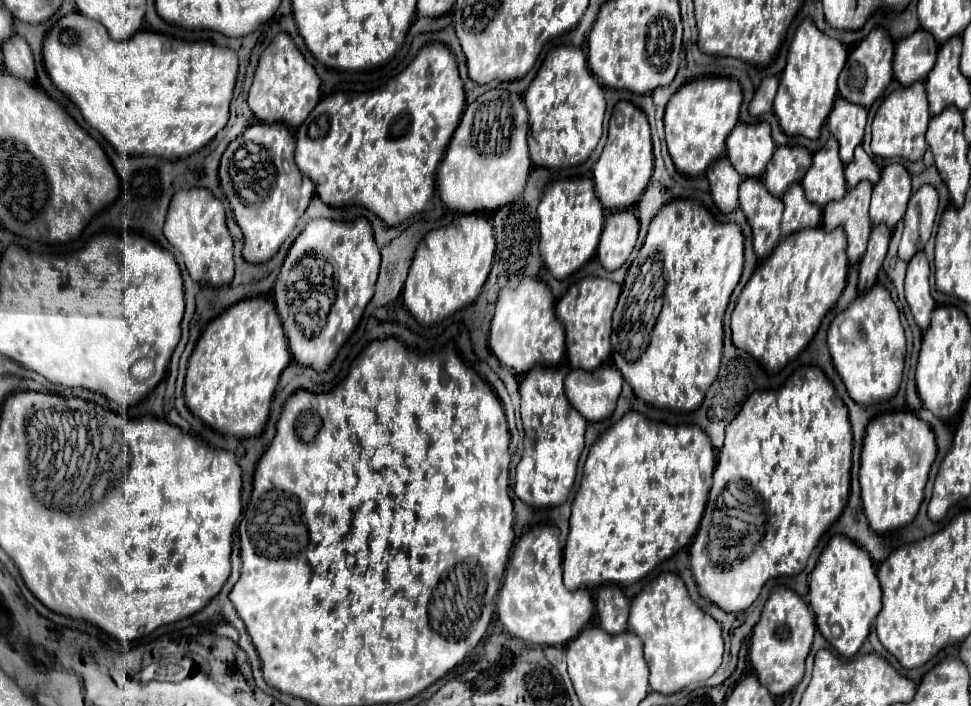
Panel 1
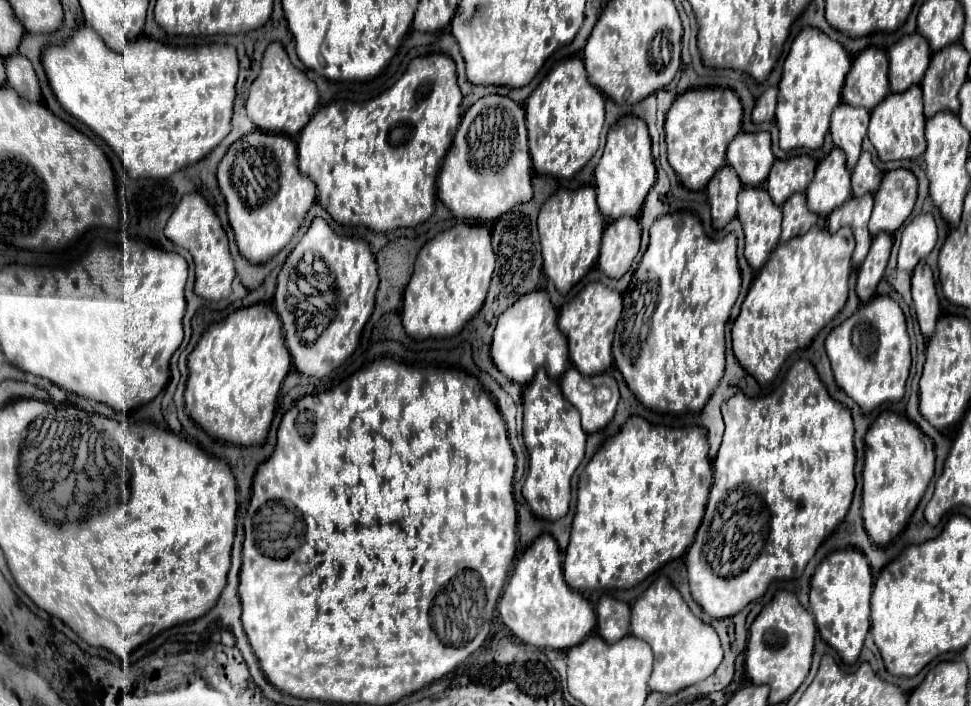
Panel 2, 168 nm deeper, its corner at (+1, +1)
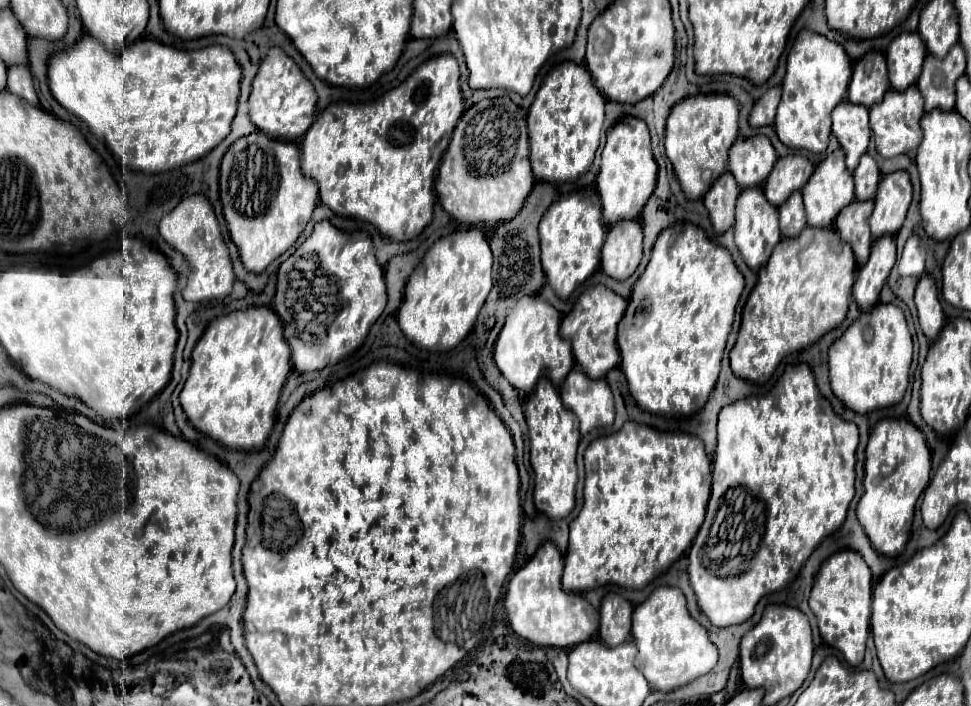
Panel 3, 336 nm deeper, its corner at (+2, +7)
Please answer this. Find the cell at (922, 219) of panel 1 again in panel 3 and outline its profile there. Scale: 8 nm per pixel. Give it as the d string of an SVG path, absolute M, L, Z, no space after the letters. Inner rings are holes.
M911 236L903 248L901 260L897 264L899 274L901 276L911 276L911 278L921 278L921 274L925 272L925 256L927 250L921 244L921 240L917 236Z

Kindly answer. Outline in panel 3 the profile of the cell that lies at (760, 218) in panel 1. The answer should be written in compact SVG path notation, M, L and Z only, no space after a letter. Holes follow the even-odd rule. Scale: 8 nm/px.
M751 188L741 190L737 198L737 212L735 212L735 244L745 260L745 264L751 270L757 270L767 264L767 258L771 256L775 244L781 240L779 222L777 222L777 208L771 206L763 194L763 188Z

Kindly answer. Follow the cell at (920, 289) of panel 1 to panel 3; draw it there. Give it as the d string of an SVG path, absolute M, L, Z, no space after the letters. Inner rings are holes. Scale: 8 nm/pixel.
M925 276L917 282L915 304L917 304L923 334L927 336L929 342L933 342L937 338L937 334L941 332L941 328L943 328L945 314L943 314L943 308L941 308L941 302L939 302L937 284L931 276Z

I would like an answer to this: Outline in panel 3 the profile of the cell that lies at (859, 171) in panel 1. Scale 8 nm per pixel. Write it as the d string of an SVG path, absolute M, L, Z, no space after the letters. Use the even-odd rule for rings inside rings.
M869 154L861 156L861 162L853 172L853 178L855 178L857 200L873 200L877 192L877 184L881 180L881 172Z

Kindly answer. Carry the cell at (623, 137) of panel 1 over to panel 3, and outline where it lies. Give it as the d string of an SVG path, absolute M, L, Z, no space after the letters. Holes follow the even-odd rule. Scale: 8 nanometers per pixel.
M625 116L607 132L607 144L603 148L601 172L597 176L597 192L603 206L603 220L607 224L619 222L619 218L639 218L645 202L655 190L657 162L651 152L649 128L641 118Z

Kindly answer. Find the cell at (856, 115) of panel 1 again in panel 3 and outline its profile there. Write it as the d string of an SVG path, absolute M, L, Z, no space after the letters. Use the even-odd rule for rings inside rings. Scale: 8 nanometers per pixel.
M841 102L833 114L833 134L845 152L847 170L853 172L859 158L865 154L871 130L869 130L869 110L851 102Z

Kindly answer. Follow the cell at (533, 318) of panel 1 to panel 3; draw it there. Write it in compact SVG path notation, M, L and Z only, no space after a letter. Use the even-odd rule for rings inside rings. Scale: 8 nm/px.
M525 296L513 310L509 310L507 322L495 342L495 364L515 390L529 394L539 376L549 378L557 388L563 384L563 378L571 372L575 362L571 344L559 336L559 324L561 314L541 296Z

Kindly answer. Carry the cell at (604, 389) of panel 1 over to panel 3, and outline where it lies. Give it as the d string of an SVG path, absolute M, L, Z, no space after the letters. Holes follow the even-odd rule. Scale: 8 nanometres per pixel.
M571 370L559 388L563 406L579 418L579 432L587 434L593 428L611 426L615 418L613 394L605 380L591 380L583 370Z

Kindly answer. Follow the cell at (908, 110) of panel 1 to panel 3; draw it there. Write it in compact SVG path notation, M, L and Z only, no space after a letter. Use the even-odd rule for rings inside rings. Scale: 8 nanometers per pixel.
M909 86L905 92L889 90L885 94L885 98L869 110L869 124L871 124L873 136L875 136L877 152L883 158L893 158L893 156L915 150L921 142L919 118L923 116L923 112L925 112L923 110L923 96L919 94L919 90L915 86Z

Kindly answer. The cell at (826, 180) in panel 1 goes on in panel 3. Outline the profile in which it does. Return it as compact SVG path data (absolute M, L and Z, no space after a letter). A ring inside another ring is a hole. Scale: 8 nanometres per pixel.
M843 150L831 152L813 172L809 178L807 186L803 186L803 200L805 200L805 210L807 210L807 224L809 226L821 226L821 228L831 228L837 214L849 206L855 200L855 186L853 186L853 176L845 168L845 154Z

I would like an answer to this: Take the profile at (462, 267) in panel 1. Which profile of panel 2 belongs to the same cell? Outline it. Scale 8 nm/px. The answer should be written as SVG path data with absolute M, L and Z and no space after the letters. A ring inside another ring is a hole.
M456 222L450 230L440 232L422 246L414 264L414 274L404 290L402 324L408 336L416 340L454 336L480 310L494 272L490 238L486 226Z

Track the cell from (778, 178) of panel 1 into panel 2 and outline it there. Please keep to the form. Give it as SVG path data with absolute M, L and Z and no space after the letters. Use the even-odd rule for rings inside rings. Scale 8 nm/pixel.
M808 154L776 160L764 186L772 196L772 200L778 206L782 206L784 200L788 200L788 196L796 192L804 192L808 188L808 184L812 182L814 170L816 170L816 162Z

